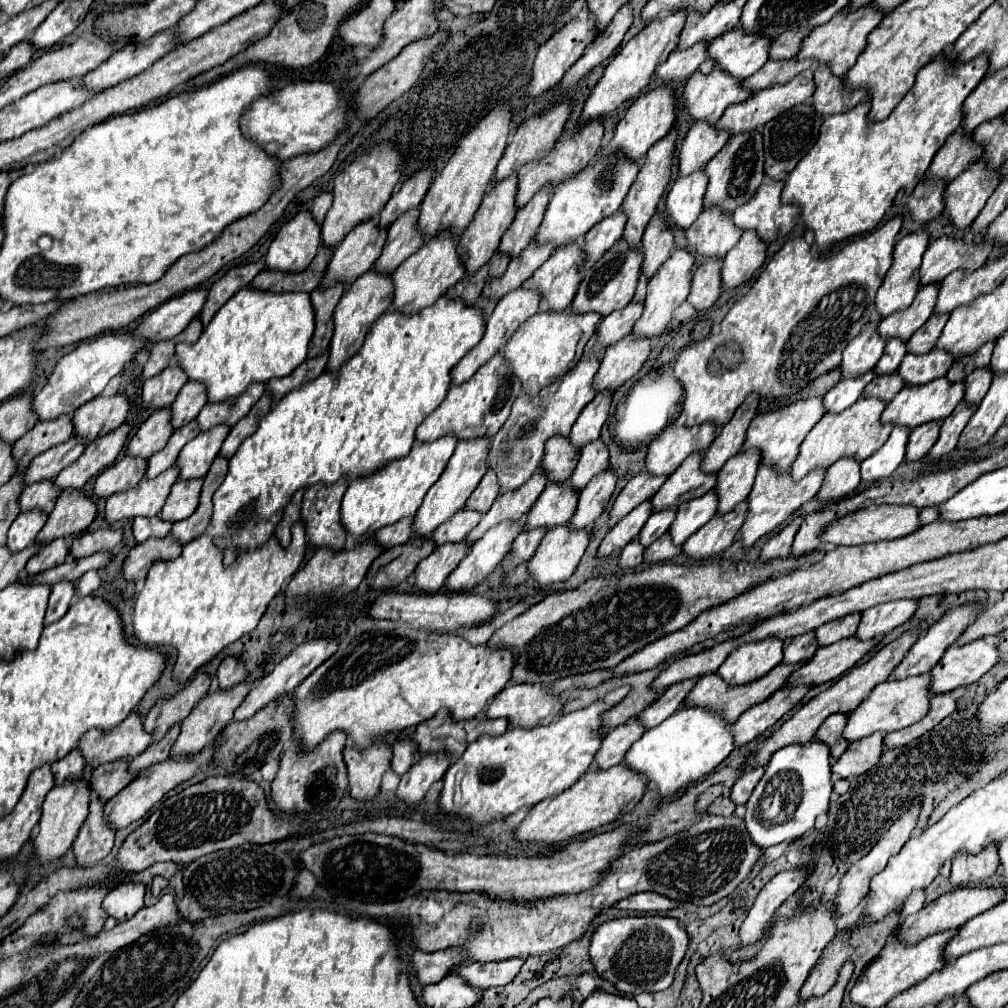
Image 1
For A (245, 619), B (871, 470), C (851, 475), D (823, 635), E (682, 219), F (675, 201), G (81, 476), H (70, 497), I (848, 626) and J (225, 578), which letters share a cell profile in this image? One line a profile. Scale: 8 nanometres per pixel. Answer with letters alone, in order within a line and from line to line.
A J
B
C
D I
E F
G
H

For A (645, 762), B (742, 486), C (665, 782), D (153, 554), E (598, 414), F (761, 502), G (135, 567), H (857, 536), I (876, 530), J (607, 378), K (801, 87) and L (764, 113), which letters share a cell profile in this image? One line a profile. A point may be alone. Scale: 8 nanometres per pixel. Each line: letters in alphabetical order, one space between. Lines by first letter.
A C
B
D G
E
F
H I
J
K L

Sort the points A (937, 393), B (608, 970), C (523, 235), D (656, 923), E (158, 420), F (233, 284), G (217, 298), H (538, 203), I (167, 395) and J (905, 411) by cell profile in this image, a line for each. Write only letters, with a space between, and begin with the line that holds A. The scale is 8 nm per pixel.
A J
B D
C H
E
F G
I

